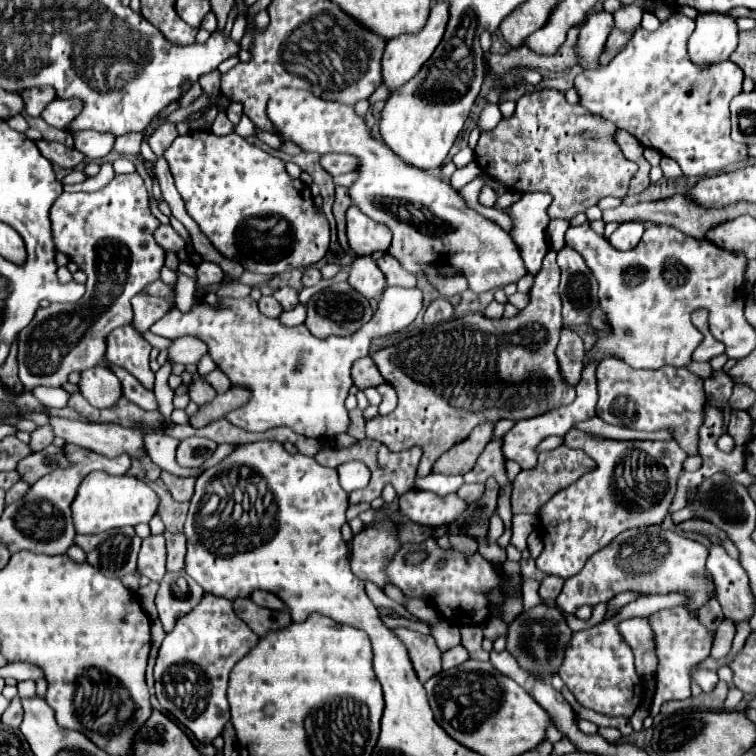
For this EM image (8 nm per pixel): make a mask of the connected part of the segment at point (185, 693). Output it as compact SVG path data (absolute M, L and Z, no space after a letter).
M204 593L204 599L200 601L200 605L196 605L188 615L178 619L174 629L166 633L154 665L156 697L162 709L170 711L184 727L188 727L202 745L212 743L222 733L224 723L230 719L228 699L226 699L230 671L244 655L248 655L248 651L252 651L252 647L256 647L258 641L260 637L254 631L250 631L248 625L234 613L232 601L212 593Z

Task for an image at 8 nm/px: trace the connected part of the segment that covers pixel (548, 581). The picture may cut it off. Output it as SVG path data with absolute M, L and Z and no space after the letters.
M548 575L548 577L544 577L544 581L540 583L540 597L542 599L556 599L558 597L558 593L560 593L560 589L562 589L562 585L564 585L564 579L560 579L560 577L556 577L556 575Z

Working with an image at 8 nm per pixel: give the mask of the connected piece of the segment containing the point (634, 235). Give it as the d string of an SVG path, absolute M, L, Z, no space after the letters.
M640 221L620 223L620 227L610 235L608 241L612 243L612 247L620 251L628 251L638 245L638 241L642 239L642 233L644 233L644 225Z

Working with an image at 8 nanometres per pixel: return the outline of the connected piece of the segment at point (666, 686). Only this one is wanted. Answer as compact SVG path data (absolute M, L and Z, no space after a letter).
M683 607L662 609L650 617L650 625L656 633L656 653L658 653L658 673L656 673L656 689L650 708L650 716L660 713L660 707L672 699L688 699L690 697L690 667L704 661L712 648L710 633L700 625L697 615L692 615Z

